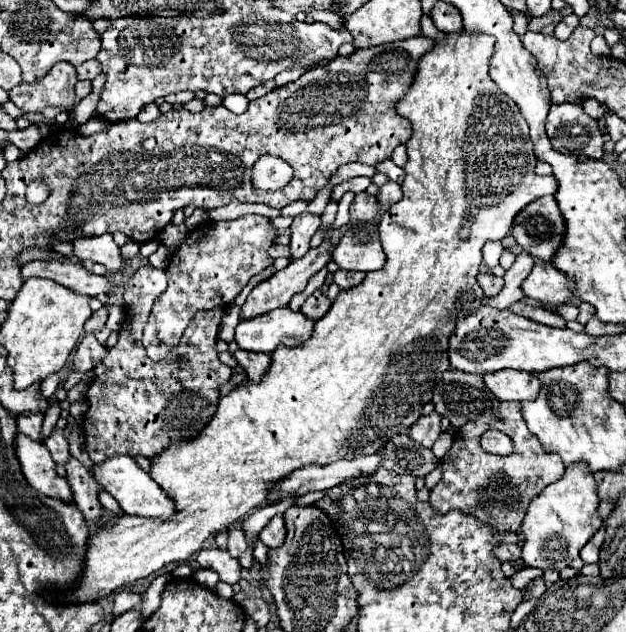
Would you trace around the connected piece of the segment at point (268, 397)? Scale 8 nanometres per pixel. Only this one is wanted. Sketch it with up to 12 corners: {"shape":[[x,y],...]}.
{"shape":[[451,33],[413,125],[387,263],[151,459],[169,521],[89,539],[95,601],[311,463],[375,453],[483,305],[483,245],[557,179]]}

